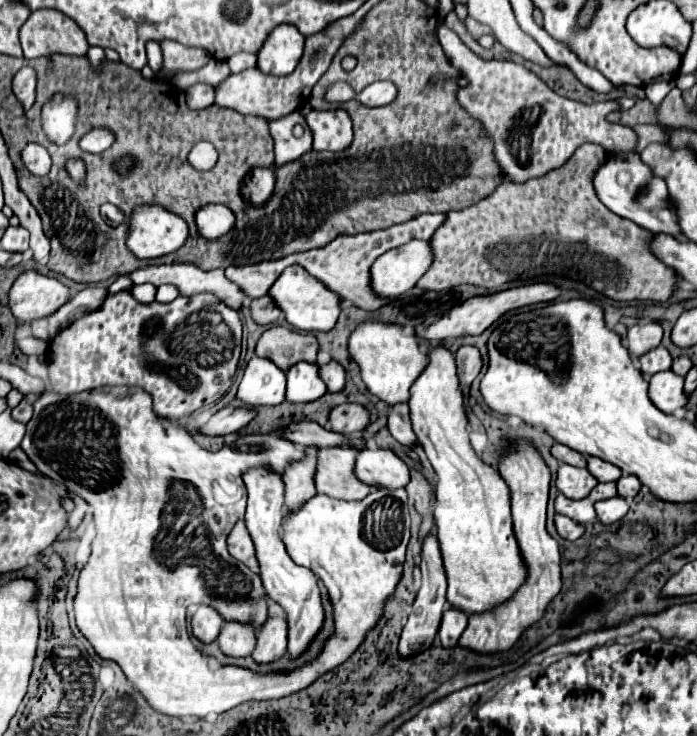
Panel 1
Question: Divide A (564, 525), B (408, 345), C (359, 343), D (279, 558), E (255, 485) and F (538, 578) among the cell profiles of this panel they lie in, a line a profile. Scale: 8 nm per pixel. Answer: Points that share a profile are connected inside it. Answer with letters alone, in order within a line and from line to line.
A
B C
D E
F

